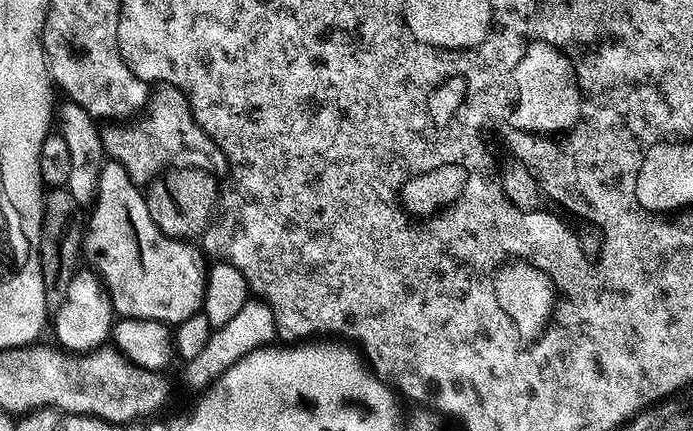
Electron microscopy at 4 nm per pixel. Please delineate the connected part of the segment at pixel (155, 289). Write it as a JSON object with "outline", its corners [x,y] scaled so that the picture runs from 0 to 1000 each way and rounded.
{"outline":[[[156,371],[147,385],[139,462],[131,483],[133,503],[126,503],[124,536],[120,541],[120,592],[134,613],[128,615],[139,638],[150,652],[156,689],[162,696],[163,726],[169,735],[231,742],[237,752],[253,756],[293,717],[297,610],[294,613],[296,596],[290,578],[270,557],[250,557],[234,543],[228,524],[222,524],[222,506],[216,506],[216,487],[211,487],[206,443],[167,371]]]}

